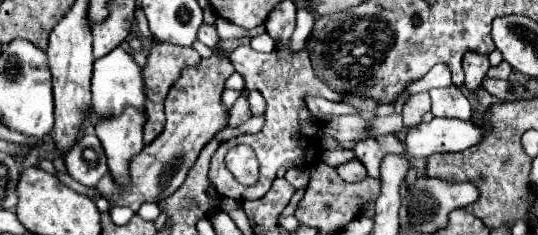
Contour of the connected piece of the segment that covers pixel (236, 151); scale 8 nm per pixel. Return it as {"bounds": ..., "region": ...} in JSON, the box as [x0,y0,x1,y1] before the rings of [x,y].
{"bounds":[226,146,260,186],"region":[[[234,146],[226,154],[226,166],[236,180],[252,186],[260,180],[260,166],[254,150],[250,146]]]}

